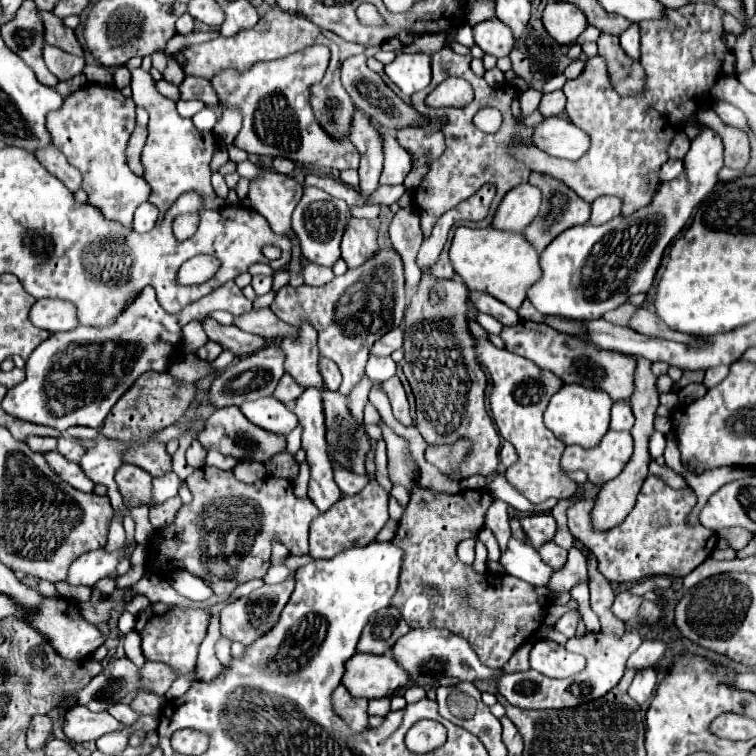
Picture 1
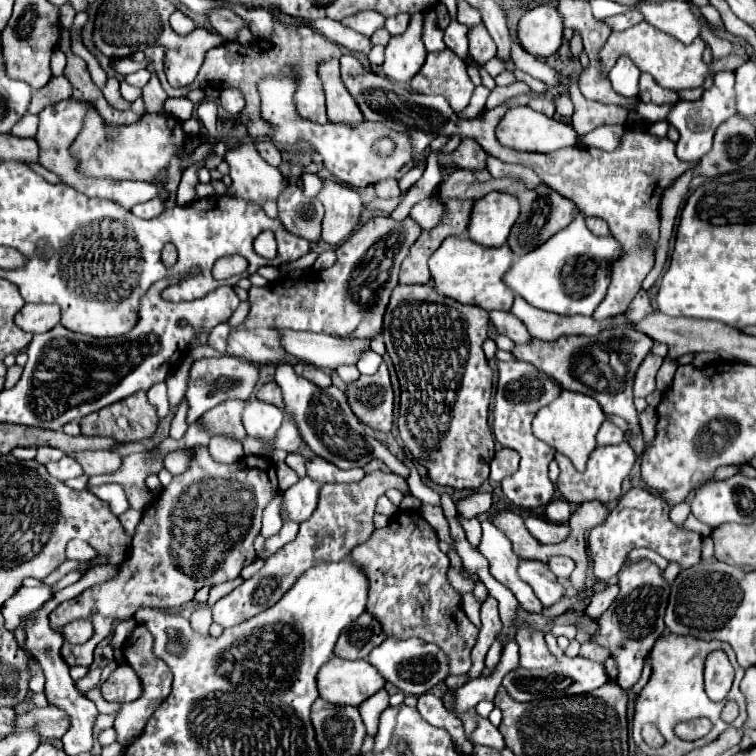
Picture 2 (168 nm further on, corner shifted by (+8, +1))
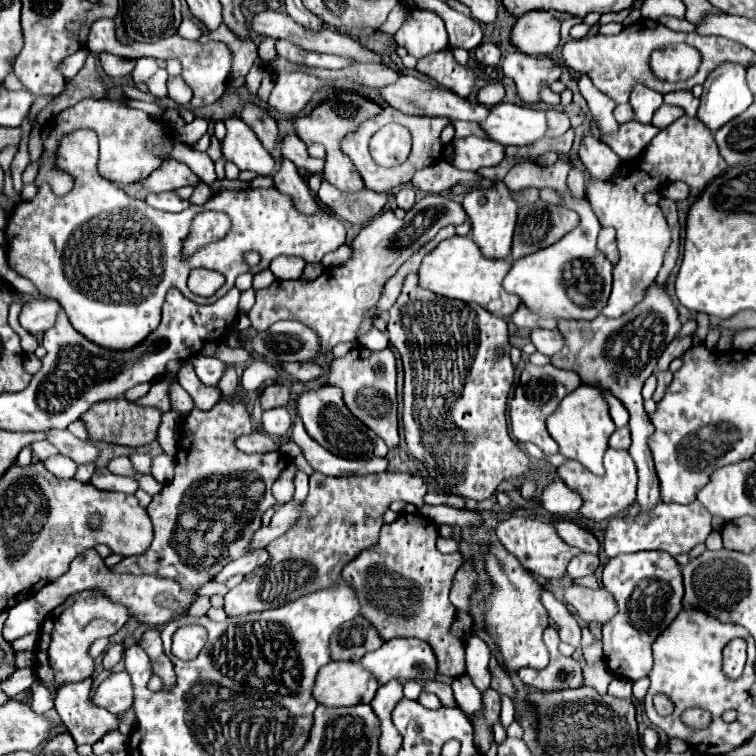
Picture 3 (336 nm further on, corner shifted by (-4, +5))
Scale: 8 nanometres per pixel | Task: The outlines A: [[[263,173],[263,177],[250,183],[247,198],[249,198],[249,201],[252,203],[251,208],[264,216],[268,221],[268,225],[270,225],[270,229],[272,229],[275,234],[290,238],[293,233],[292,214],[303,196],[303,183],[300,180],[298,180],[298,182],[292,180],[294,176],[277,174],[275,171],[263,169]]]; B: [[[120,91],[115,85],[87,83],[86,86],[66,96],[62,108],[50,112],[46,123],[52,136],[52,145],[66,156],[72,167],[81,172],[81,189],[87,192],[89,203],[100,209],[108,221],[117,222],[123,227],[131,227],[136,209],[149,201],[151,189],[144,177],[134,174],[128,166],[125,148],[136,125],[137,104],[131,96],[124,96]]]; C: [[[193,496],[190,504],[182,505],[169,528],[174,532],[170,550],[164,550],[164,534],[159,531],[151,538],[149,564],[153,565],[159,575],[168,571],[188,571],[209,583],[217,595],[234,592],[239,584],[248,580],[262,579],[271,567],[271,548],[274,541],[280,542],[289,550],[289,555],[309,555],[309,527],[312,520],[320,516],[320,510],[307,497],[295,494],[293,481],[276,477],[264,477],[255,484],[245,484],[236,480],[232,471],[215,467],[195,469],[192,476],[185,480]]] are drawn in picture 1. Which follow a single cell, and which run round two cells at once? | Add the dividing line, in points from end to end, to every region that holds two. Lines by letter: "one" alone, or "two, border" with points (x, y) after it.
A: one
B: one
C: one

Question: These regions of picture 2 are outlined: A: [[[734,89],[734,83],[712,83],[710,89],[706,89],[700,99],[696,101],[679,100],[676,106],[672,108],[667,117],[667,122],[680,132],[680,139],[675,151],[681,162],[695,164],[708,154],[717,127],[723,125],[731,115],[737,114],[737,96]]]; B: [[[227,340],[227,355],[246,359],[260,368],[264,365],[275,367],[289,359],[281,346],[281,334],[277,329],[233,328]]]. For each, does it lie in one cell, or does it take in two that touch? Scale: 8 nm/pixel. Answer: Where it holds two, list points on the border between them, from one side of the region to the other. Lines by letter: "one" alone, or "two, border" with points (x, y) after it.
A: one
B: one

